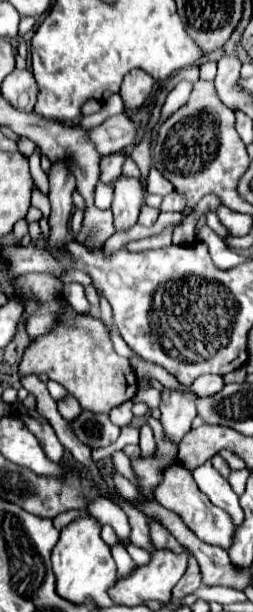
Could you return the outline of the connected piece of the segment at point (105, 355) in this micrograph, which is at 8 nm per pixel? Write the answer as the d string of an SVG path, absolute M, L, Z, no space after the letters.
M63 306L61 312L65 312L65 316L61 318L55 332L35 338L35 342L25 350L19 364L19 374L47 374L49 380L65 386L79 400L83 410L95 414L105 414L111 408L131 400L137 392L137 378L129 366L129 360L117 356L113 350L103 322L93 316L79 316L71 312L69 306Z

